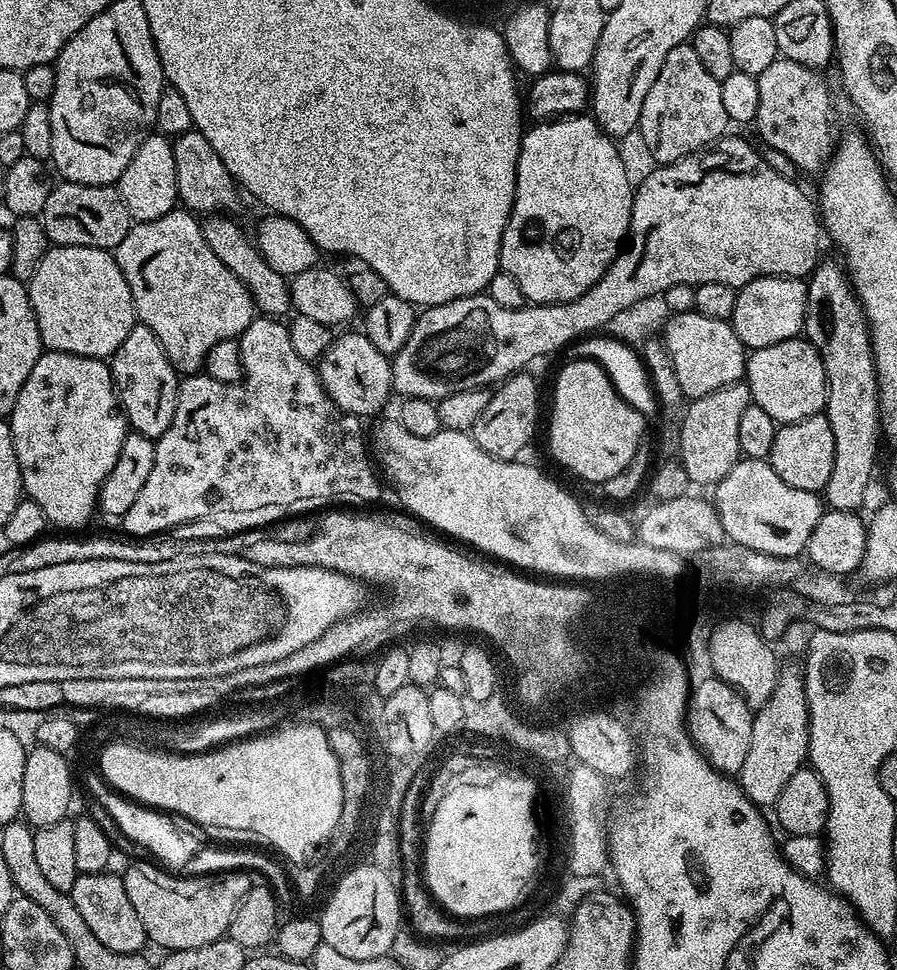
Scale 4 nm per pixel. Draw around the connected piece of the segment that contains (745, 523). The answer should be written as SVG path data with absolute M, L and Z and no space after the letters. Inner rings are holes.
M747 458L736 461L730 474L714 485L714 492L714 505L725 537L731 543L753 547L752 528L760 524L758 548L768 555L799 557L807 549L810 534L814 534L814 526L818 526L820 515L826 510L817 493L792 488L778 478L771 463L759 464Z

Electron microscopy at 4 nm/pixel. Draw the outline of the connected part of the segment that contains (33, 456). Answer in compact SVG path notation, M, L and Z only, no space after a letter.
M41 351L14 402L10 423L23 495L42 508L49 525L57 524L60 530L83 529L80 527L91 518L92 511L97 511L102 482L114 468L122 442L130 431L118 407L111 367L104 360L89 356Z

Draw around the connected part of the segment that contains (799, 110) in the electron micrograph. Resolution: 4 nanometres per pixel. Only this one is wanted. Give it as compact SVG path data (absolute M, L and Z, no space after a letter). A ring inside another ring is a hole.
M778 58L774 62L770 62L770 66L766 66L766 70L762 70L762 74L756 77L756 81L758 82L758 114L754 121L754 128L760 131L761 138L764 139L778 155L785 156L794 167L801 168L804 172L819 173L824 165L831 160L834 151L834 136L832 140L832 92L828 89L827 82L824 81L820 75L821 73L815 68L808 68L806 65L799 64L793 60Z

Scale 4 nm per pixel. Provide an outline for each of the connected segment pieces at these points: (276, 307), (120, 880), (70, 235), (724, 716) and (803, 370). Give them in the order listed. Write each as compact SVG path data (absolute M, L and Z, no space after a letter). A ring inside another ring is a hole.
M212 214L203 221L204 237L210 246L210 250L214 250L214 254L218 254L218 259L227 268L234 270L234 274L238 274L238 278L246 286L246 290L250 290L252 301L255 302L257 309L263 315L273 318L283 317L283 312L286 310L288 312L292 308L289 281L282 274L275 273L267 265L255 243L250 239L249 233L247 236L231 220L232 218L228 214Z
M88 872L77 875L70 893L74 906L78 906L78 914L82 914L82 922L90 928L90 934L106 946L106 950L114 950L118 954L140 954L145 951L144 944L148 940L146 930L126 895L123 875L112 872Z
M60 182L53 187L38 219L44 223L49 241L56 246L90 246L115 250L132 229L133 219L115 187L103 184L70 184Z
M715 679L691 689L686 713L686 727L700 753L719 772L738 774L746 762L750 750L750 730L754 709L742 698L742 694L725 680Z
M806 338L774 342L774 346L755 349L746 360L746 383L752 395L752 403L762 406L762 410L766 410L766 414L770 414L777 425L793 424L811 416L819 416L825 411L828 402L828 383L822 358L816 347Z

